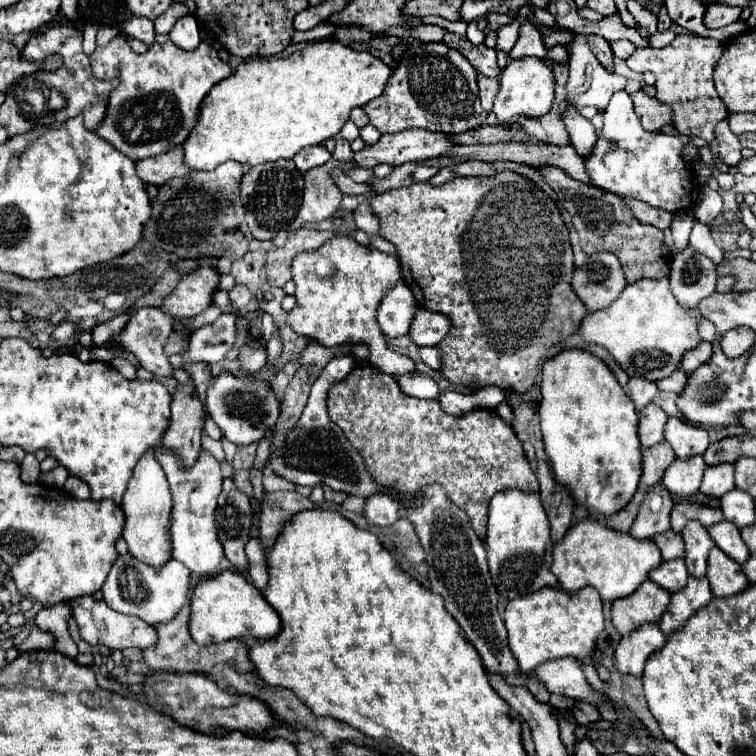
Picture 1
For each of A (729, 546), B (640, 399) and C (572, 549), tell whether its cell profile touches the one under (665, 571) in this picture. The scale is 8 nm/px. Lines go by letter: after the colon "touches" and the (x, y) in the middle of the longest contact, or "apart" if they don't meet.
A: apart
B: apart
C: touches (654, 568)

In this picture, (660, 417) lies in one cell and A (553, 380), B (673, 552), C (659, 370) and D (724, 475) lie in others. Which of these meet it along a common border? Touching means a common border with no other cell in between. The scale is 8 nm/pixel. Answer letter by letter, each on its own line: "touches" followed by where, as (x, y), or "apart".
A: touches (637, 430)
B: apart
C: apart
D: apart

